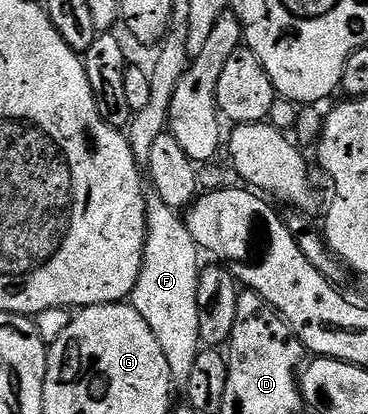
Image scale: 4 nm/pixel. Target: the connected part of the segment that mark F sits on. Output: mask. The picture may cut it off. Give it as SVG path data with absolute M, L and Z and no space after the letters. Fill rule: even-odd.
M155 191L146 194L146 247L142 252L142 270L136 281L132 294L132 304L140 315L144 315L144 323L152 327L152 335L156 335L156 343L164 351L168 359L170 376L175 382L184 383L192 375L192 367L204 341L202 316L198 310L198 265L200 250L192 235L188 235L188 227L183 214L168 205Z

